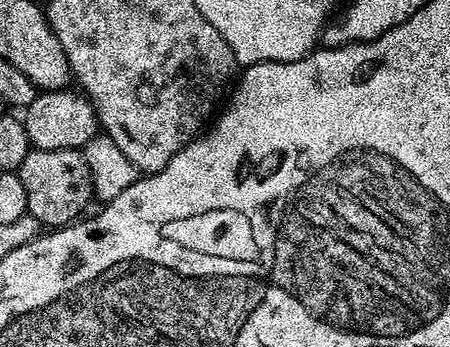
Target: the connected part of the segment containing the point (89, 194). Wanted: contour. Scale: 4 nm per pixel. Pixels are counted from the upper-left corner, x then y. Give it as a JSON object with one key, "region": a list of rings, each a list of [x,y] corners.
{"region":[[[29,149],[18,171],[22,188],[26,188],[28,214],[44,228],[69,225],[85,213],[88,201],[93,201],[92,173],[80,150]]]}

